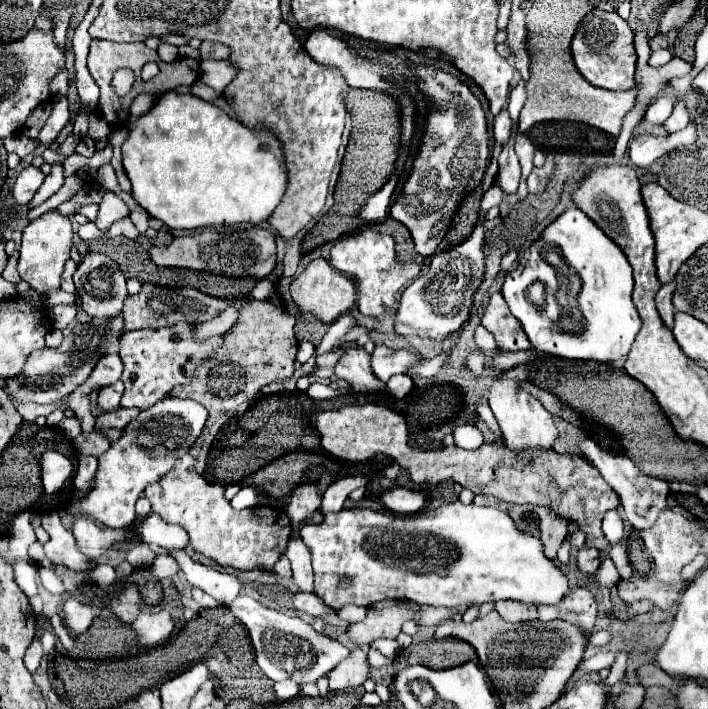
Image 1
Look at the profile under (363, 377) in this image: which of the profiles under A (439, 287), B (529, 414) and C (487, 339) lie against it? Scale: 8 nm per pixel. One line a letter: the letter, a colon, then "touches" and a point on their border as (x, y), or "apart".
A: apart
B: apart
C: apart

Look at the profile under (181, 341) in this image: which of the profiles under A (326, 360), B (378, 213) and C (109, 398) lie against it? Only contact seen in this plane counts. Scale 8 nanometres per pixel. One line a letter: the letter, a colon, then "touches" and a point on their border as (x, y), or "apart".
A: apart
B: apart
C: touches (123, 391)

